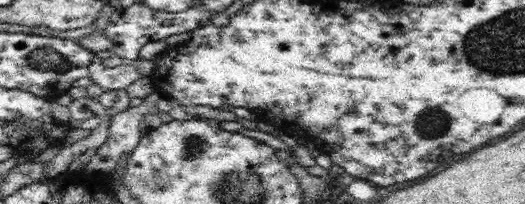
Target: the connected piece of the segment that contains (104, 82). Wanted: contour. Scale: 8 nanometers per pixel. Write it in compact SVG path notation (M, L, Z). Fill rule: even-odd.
M125 61L118 67L106 67L103 63L92 62L88 76L105 90L114 91L126 89L132 83L136 83L142 77L148 77L149 75L142 71L135 62Z

